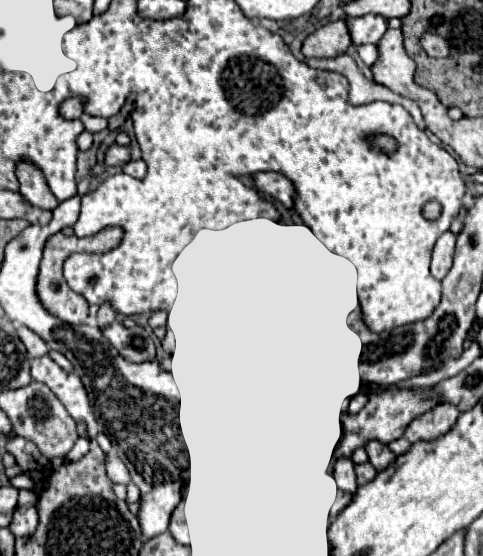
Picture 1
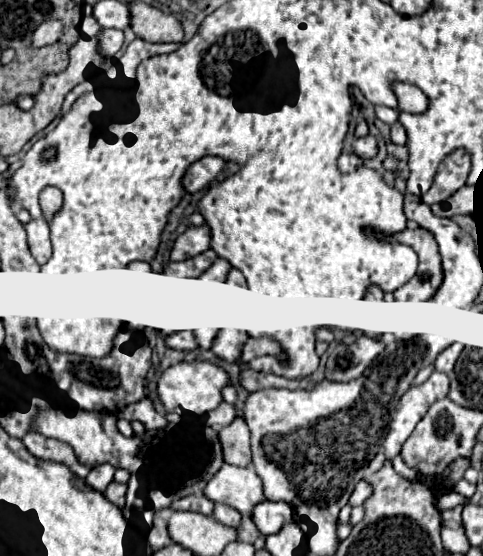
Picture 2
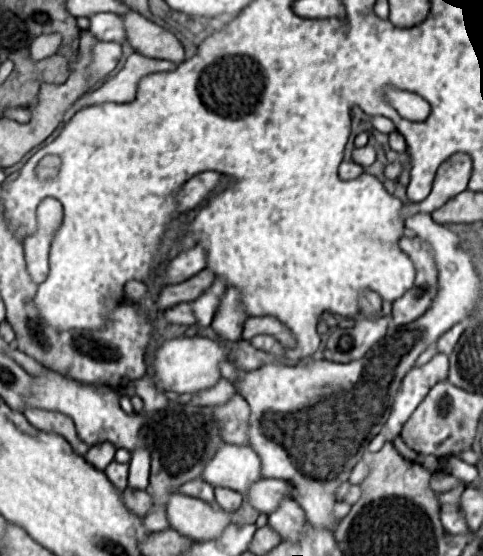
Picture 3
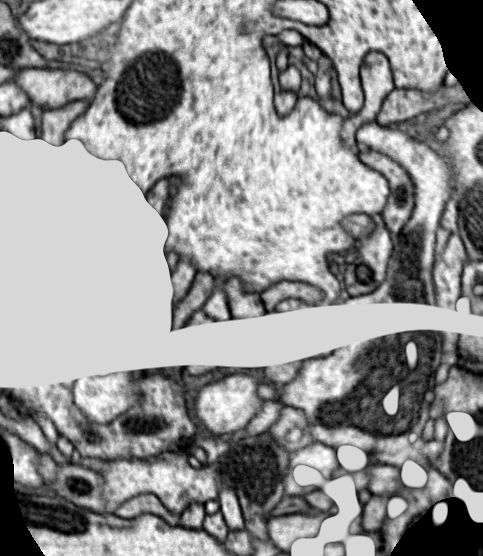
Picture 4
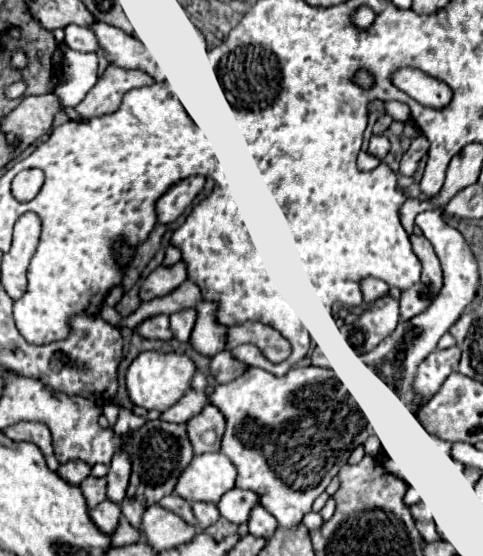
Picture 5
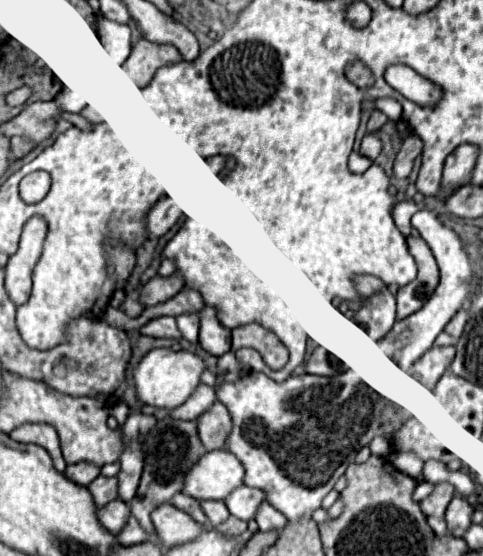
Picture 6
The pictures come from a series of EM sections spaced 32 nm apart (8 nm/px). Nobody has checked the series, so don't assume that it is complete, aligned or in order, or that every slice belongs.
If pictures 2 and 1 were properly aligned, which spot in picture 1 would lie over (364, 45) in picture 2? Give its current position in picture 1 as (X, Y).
(119, 63)

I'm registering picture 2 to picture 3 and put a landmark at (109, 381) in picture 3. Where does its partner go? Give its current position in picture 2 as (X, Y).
(107, 407)

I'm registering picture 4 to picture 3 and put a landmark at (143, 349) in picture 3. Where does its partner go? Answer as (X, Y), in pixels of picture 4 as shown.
(185, 406)

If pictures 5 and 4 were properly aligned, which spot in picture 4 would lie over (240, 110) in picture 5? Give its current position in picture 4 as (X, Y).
(155, 124)

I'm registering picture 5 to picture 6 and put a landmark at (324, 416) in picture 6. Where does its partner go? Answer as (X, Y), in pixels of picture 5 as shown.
(323, 412)

